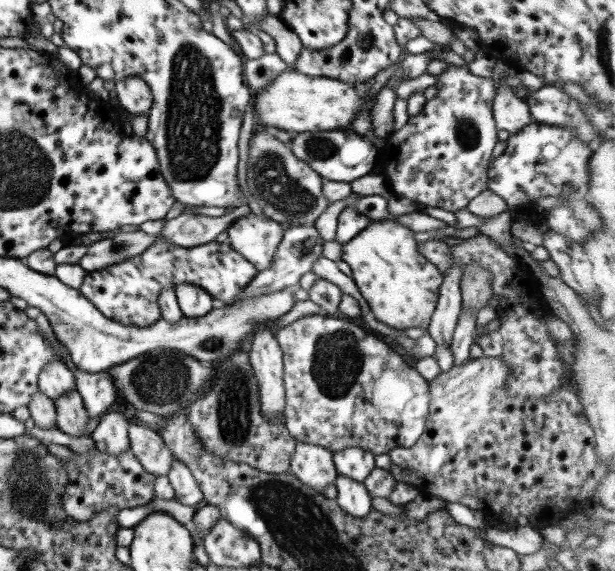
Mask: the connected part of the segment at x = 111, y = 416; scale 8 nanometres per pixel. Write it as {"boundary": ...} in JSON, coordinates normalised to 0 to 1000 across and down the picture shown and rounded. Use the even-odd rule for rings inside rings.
{"boundary":[[[176,716],[146,764],[163,790],[195,797],[211,783],[208,750],[208,736],[197,722]]]}

